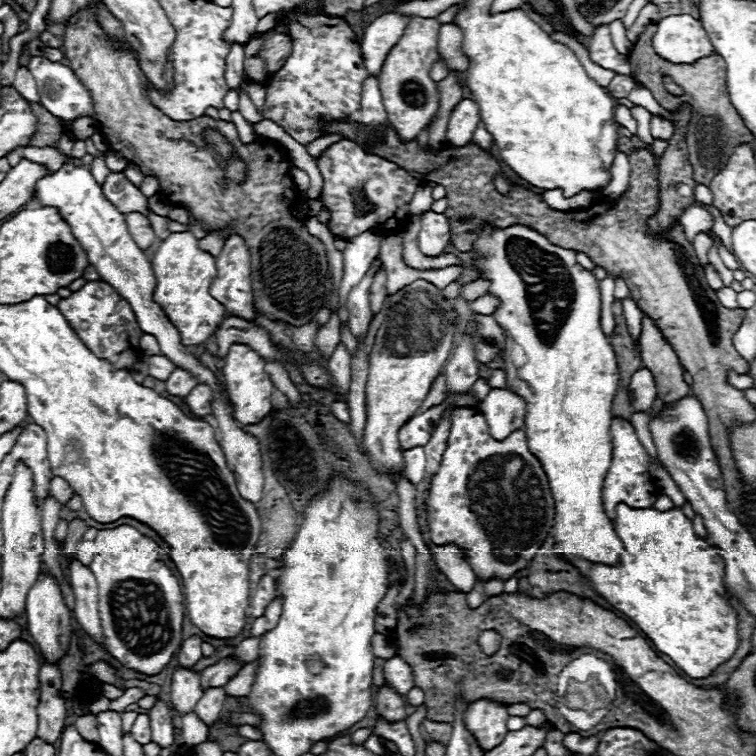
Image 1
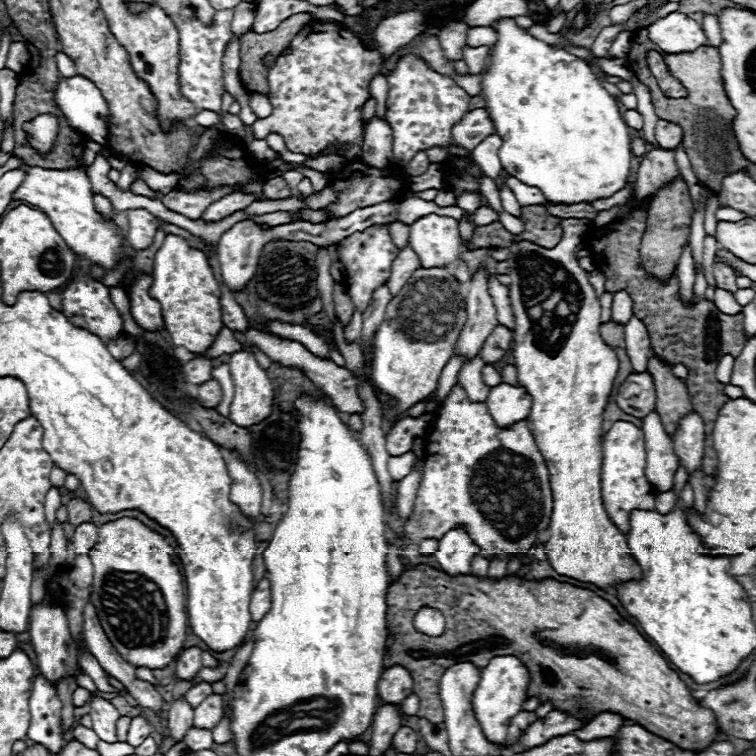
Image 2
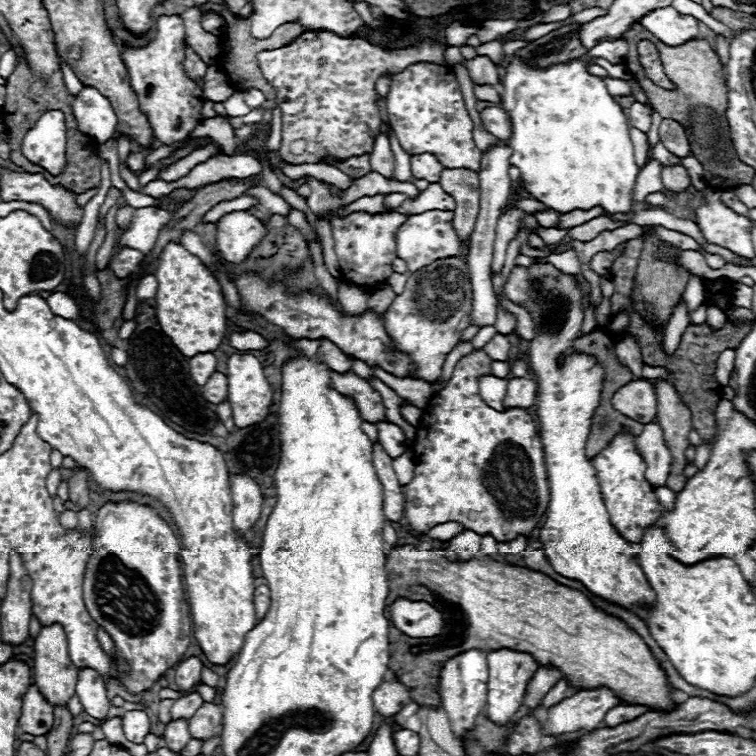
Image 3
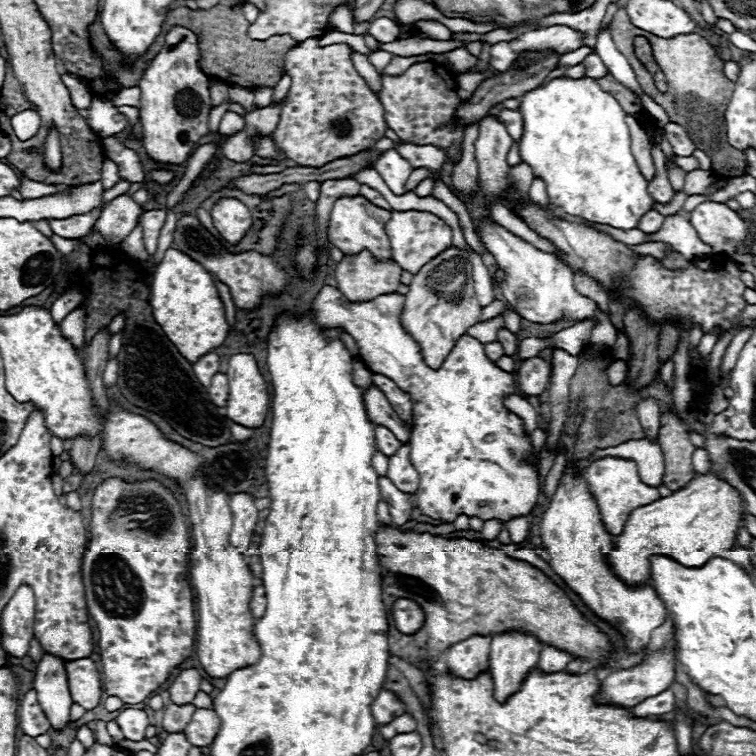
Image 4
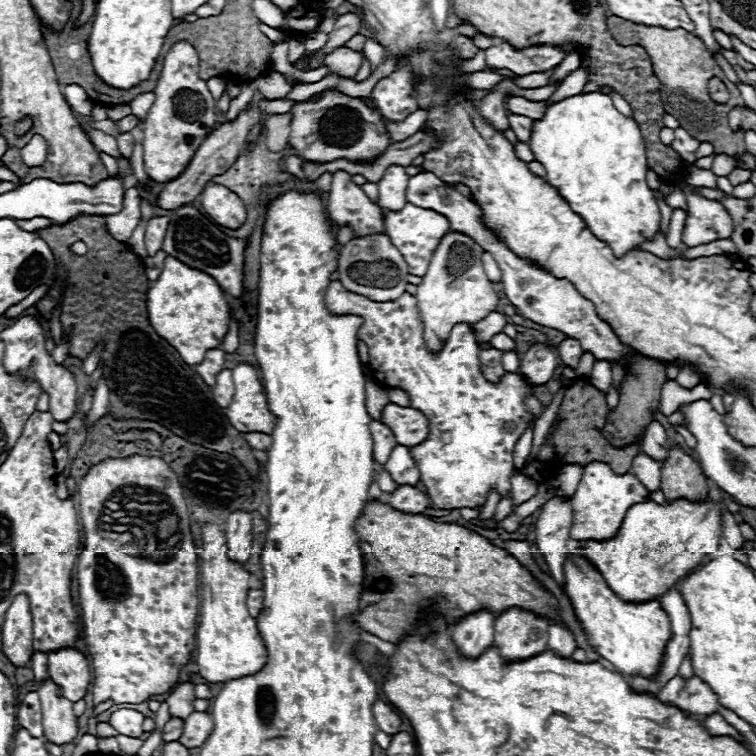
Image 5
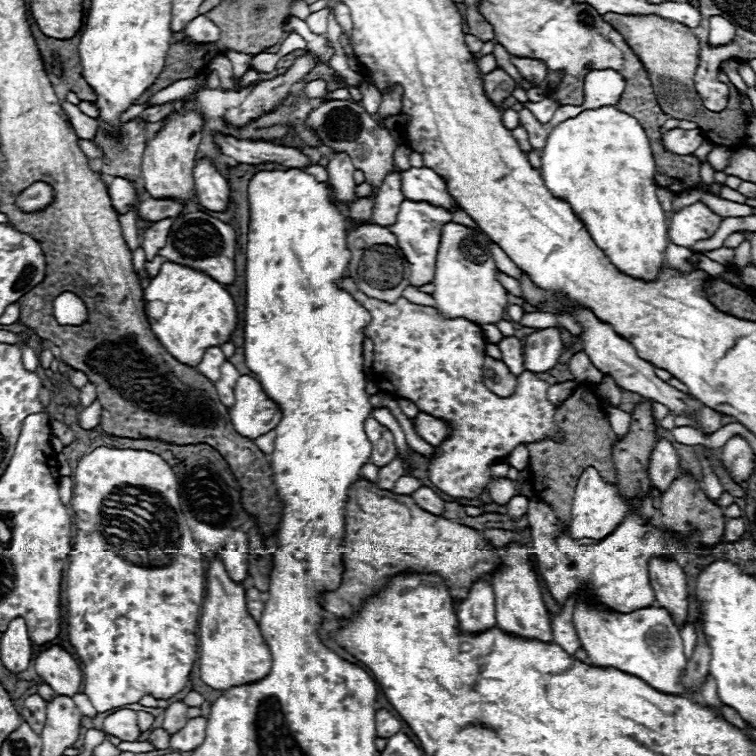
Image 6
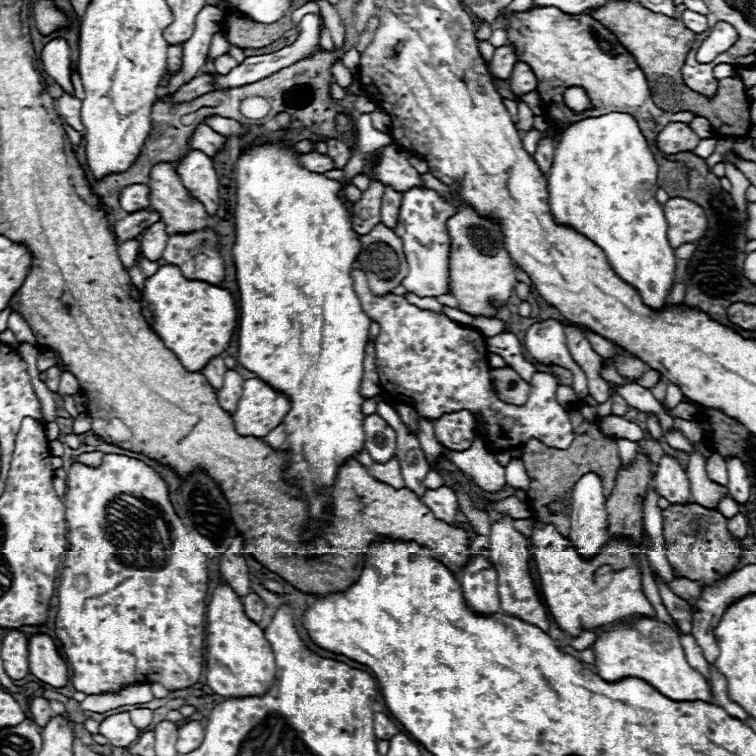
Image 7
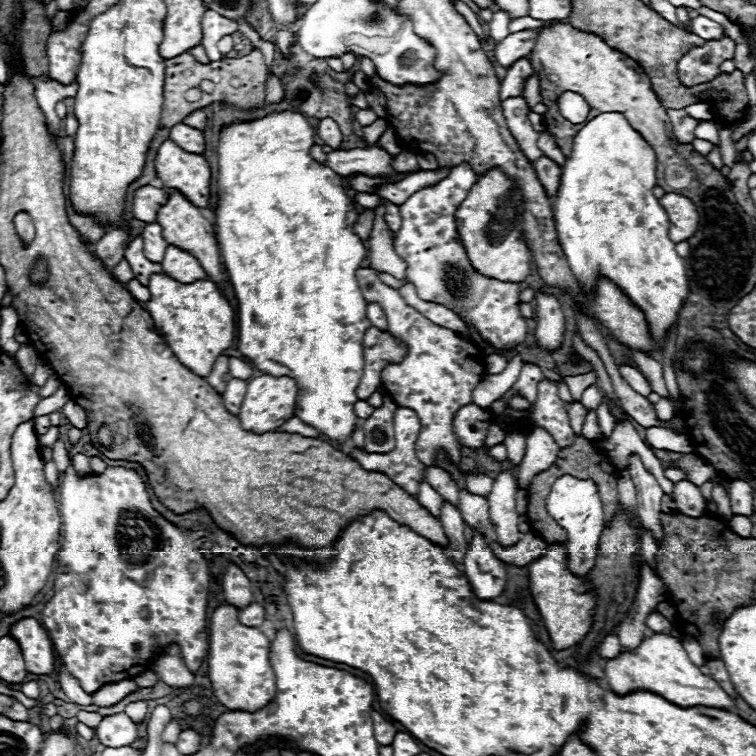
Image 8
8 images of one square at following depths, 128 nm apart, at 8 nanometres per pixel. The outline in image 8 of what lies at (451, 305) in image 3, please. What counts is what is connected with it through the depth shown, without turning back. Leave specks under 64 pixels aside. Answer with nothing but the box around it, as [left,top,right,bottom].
[456,168,530,282]

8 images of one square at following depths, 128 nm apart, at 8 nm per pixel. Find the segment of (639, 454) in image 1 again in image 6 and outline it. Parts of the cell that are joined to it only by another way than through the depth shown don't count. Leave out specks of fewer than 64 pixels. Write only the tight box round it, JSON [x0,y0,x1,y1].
[568,466,630,540]

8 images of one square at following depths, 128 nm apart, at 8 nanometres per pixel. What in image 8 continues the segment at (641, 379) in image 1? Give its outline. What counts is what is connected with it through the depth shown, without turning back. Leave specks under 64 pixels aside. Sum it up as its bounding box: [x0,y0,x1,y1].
[672,480,706,516]

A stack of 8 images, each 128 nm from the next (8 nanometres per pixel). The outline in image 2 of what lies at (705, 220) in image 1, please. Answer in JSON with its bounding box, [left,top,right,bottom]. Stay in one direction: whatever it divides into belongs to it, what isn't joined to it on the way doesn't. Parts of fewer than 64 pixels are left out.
[678,208,742,300]

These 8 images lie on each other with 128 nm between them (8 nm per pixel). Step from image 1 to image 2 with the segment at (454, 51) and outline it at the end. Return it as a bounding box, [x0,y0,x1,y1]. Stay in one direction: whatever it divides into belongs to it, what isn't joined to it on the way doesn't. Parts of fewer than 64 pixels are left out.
[462,46,488,74]

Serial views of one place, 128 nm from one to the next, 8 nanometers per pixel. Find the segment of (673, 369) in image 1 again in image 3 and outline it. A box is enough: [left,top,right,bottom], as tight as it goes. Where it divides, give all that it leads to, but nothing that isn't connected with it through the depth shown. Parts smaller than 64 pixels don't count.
[656,380,692,492]

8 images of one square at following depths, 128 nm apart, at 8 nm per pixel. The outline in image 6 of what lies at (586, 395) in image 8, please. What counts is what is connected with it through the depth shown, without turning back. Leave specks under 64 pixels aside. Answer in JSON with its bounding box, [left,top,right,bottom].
[524,328,562,374]

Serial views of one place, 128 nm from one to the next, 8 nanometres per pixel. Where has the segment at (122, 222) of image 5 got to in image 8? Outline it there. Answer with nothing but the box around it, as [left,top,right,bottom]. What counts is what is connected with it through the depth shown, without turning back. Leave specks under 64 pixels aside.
[112,258,134,284]

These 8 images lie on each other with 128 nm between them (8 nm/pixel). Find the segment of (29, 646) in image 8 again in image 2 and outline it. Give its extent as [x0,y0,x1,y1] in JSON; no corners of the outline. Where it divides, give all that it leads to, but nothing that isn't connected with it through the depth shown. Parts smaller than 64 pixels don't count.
[90,698,120,742]

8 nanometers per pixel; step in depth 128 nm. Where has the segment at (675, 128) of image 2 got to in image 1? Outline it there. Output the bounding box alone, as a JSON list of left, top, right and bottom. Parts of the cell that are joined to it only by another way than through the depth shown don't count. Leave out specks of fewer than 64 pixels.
[650,116,674,140]

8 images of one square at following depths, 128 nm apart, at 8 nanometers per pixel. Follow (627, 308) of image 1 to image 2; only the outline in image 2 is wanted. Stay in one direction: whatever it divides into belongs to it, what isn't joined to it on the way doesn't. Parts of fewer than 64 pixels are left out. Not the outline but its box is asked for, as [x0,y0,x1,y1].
[624,314,650,372]

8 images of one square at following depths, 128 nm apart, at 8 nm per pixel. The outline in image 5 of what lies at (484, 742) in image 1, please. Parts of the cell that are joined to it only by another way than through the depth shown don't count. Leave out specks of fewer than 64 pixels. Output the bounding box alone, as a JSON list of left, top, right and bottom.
[494,610,548,662]

